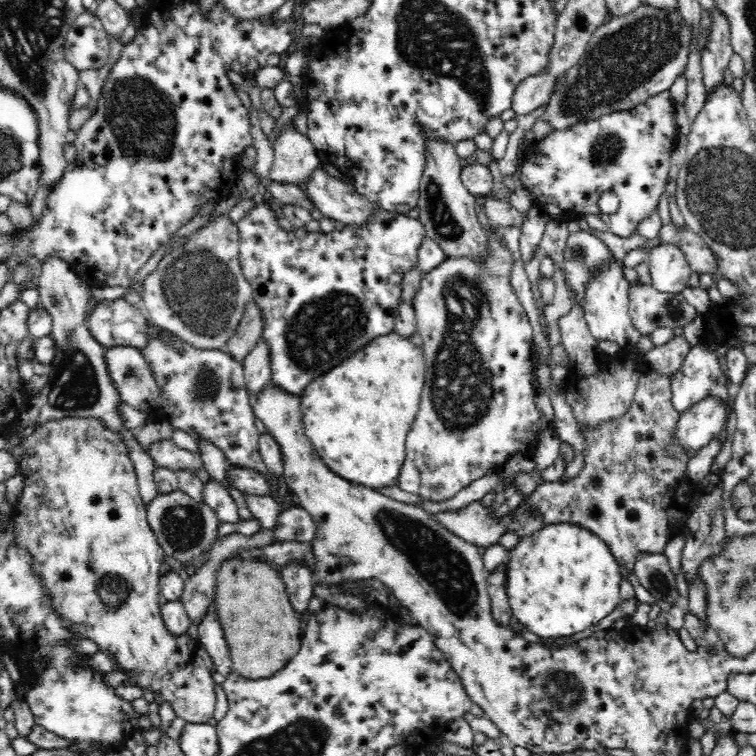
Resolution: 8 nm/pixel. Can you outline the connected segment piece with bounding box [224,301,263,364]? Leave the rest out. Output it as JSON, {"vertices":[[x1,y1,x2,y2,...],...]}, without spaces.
{"vertices":[[250,301,249,305,246,306,246,314,242,316,242,322,240,322,236,334,229,338,224,351,230,354,234,361,244,364,246,356,256,348,262,332,263,319,260,317,260,310,254,302]]}

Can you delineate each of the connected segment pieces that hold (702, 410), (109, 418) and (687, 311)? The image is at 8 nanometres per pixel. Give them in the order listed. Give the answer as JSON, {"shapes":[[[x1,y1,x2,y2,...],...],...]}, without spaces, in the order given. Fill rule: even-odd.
{"shapes":[[[716,397,693,404,679,415,673,431,673,443,690,456,696,454,712,440,724,436,726,410,726,405]],[[48,254,41,261,42,270,36,277,37,289,40,292,39,306,50,314,53,321,51,338,54,340,56,355,47,367,48,380,40,392,31,399,25,412,22,412,16,426,22,430,30,424,44,426,50,420,62,420,66,417,102,418,114,431,125,436,129,457,133,459,133,467,140,483,141,497,147,505,159,492,153,477,154,461,135,440,134,431,127,429,117,407,122,400,116,386,110,380,108,367,104,359,101,345,88,326,88,318,92,309,93,294,83,278,70,266,65,258]],[[640,282,629,289,629,312,634,327,643,336,661,327,679,332,697,316,681,294,662,293]]]}

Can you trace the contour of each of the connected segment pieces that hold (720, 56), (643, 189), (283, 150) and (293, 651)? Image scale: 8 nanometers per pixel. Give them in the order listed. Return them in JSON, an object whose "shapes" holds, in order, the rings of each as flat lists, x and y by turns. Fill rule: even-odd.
{"shapes":[[[718,8,709,11,712,18,710,33,701,53,702,83,707,97,712,96,724,84,724,70,734,54,730,42,730,31,726,24,726,17,722,16]],[[665,91,628,110,610,112,600,118,579,119,562,130,552,129,537,144,534,154,520,164,523,186,535,196,535,204,552,219,563,214,595,214,606,223,608,232,628,238,635,234,637,225,657,208,664,192,671,151,679,136,672,118,672,101,671,92],[608,190,620,199,614,214,604,214,598,207,600,194]],[[291,123,284,126,279,137,272,141,274,161,263,184,276,182,305,188,320,158,310,139,300,133]],[[236,557,223,563,216,575,215,609,229,648,232,670,249,679,271,677,284,669,301,649,302,613,293,607,278,570,267,563]]]}

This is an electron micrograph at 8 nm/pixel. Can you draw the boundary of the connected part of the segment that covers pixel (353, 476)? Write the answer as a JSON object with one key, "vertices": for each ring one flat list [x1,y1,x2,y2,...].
{"vertices":[[396,332,374,338,302,394,302,422,320,458,338,476,373,489,394,486,406,458,406,434,424,388,424,354]]}

